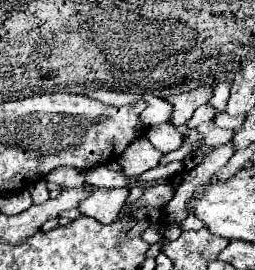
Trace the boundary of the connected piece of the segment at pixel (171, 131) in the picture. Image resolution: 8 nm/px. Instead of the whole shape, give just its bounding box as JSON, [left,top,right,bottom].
[146,124,182,154]

